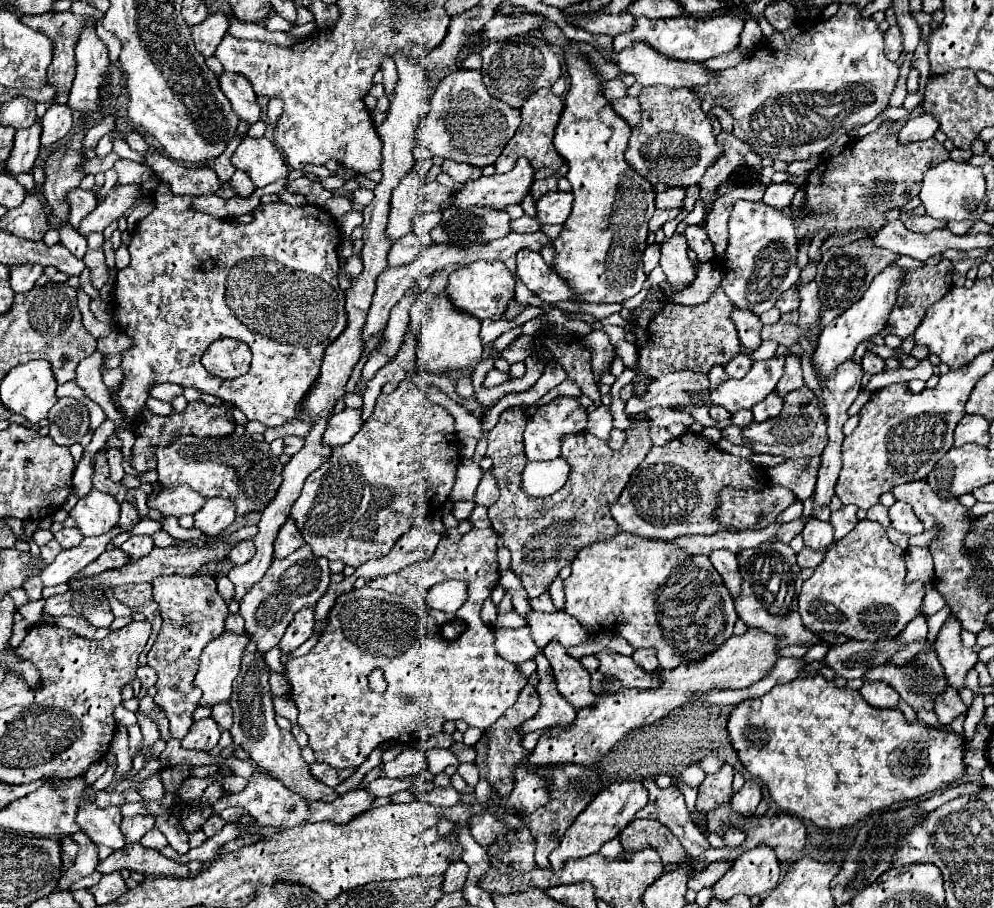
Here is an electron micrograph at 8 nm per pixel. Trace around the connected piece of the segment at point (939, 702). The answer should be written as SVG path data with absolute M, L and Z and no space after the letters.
M948 688L948 692L944 692L944 696L936 698L934 712L938 714L938 720L946 726L946 724L952 724L958 716L966 714L968 706L962 702L962 698L960 698L960 694L956 690Z

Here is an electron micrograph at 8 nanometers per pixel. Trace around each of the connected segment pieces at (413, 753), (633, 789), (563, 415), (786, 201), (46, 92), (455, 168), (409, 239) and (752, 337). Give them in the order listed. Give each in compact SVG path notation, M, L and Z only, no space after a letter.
M408 748L402 754L398 754L392 762L382 764L382 774L388 778L404 778L404 776L416 776L418 772L428 768L428 758L424 750Z
M624 780L602 788L596 794L596 798L586 806L586 810L578 814L576 820L570 824L570 828L564 832L564 836L560 838L560 846L550 854L550 866L558 870L570 858L584 858L596 854L604 842L618 836L634 820L634 814L640 808L644 808L646 802L648 802L648 790L640 782Z
M554 398L526 424L524 446L528 460L554 460L560 456L560 438L568 432L586 430L586 408L574 398Z
M782 182L782 184L768 184L766 192L764 192L764 202L768 202L770 206L778 206L778 208L788 208L792 198L796 194L796 188L790 182Z
M42 86L42 88L38 88L38 90L24 90L22 92L24 96L28 96L28 98L32 98L34 102L50 102L54 96L56 96L56 92L52 90L52 86Z
M444 160L442 162L442 172L446 172L454 182L460 182L460 184L482 176L480 168L468 166L468 164L458 164L458 162L452 162L452 160Z
M414 232L406 234L404 238L400 238L400 242L396 242L396 246L390 248L388 254L388 264L390 266L404 266L408 262L412 262L422 250L422 244L418 240L418 236Z
M736 308L732 312L732 320L734 320L736 328L738 328L740 344L744 344L744 348L748 352L754 352L762 344L762 338L760 338L762 322L760 322L760 316L756 316L756 314L748 312L748 310Z

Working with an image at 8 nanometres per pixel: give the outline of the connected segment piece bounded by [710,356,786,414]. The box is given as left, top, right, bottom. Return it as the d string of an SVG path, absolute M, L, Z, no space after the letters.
M772 356L768 360L754 362L744 378L726 380L716 390L710 390L712 404L724 406L730 414L752 410L754 404L762 402L776 390L776 384L784 374L784 358L786 356Z

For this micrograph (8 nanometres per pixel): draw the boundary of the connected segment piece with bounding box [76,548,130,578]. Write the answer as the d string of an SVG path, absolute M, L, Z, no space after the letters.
M112 548L112 550L106 550L104 554L100 554L94 562L90 562L90 566L86 566L80 574L76 574L76 578L94 576L94 574L100 574L104 570L110 570L110 568L116 568L116 566L124 566L126 562L130 562L128 554L122 552L120 548Z

